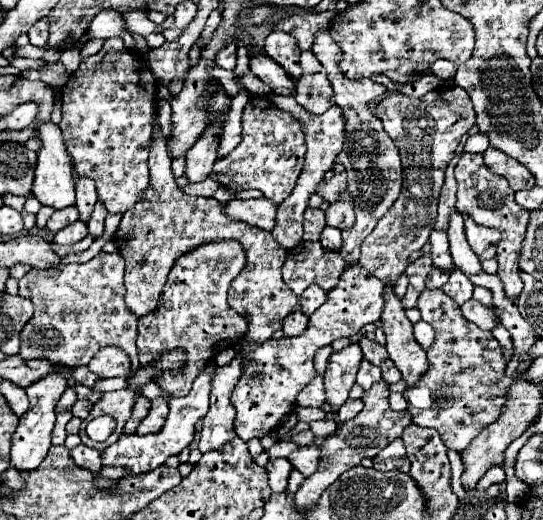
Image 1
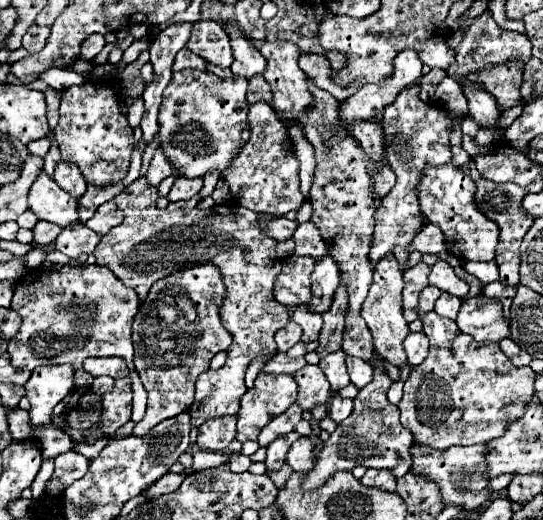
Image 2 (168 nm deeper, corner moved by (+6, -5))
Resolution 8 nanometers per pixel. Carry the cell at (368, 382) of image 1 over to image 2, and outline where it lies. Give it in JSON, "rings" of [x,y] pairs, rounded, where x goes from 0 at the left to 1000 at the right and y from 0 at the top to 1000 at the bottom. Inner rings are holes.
{"rings":[[[637,687],[637,702],[641,702],[645,729],[659,748],[667,748],[685,729],[685,702],[681,698],[656,690],[656,687]]]}

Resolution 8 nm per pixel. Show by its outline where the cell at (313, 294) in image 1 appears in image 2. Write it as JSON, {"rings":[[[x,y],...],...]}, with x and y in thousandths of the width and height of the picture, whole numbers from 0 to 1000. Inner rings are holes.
{"rings":[[[556,587],[556,590],[545,590],[538,617],[545,617],[560,633],[560,644],[556,644],[560,660],[586,652],[589,633],[593,633],[593,610],[586,602],[567,602],[564,587]]]}

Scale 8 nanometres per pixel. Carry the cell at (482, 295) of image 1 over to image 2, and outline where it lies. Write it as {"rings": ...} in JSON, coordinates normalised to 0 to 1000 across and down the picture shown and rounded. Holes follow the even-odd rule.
{"rings":[[[807,502],[799,513],[796,513],[796,525],[792,525],[792,548],[807,552],[810,560],[818,563],[829,563],[829,567],[840,567],[840,571],[855,571],[862,563],[862,548],[840,533],[836,517],[818,506],[818,502]]]}

